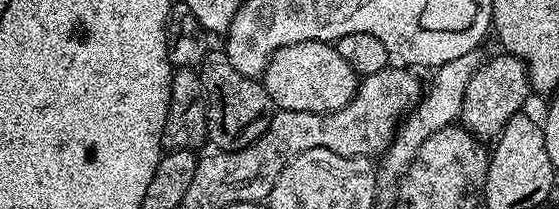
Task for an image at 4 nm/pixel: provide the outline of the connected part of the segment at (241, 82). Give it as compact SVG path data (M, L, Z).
M223 51L206 53L199 66L201 82L205 88L207 107L207 138L210 146L221 151L242 149L267 131L271 123L275 106L271 95L266 91L264 84L256 77L248 77L231 64L231 59Z

